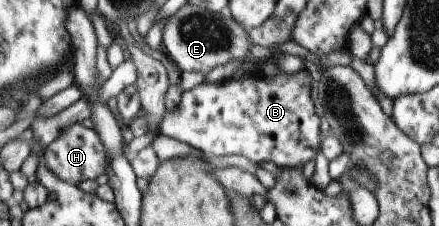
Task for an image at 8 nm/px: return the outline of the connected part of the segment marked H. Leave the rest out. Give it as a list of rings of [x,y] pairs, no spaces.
[[[82,121],[65,128],[61,135],[49,145],[44,147],[43,155],[48,161],[48,166],[64,181],[78,185],[82,180],[96,180],[98,176],[106,173],[107,148],[99,137],[99,132],[94,128],[86,128]]]

